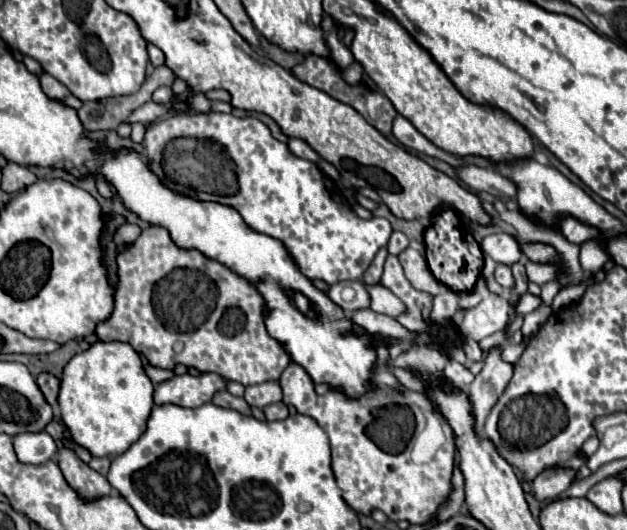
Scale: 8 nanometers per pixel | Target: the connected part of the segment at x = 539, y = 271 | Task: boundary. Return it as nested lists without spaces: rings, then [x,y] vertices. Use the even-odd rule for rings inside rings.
[[[522,259],[524,267],[526,267],[526,273],[528,273],[528,279],[530,279],[532,283],[536,283],[536,285],[544,285],[544,283],[548,283],[548,281],[554,279],[554,271],[552,271],[552,267],[548,267],[548,265],[540,265],[540,263],[528,263],[528,261],[530,261],[530,259]]]

